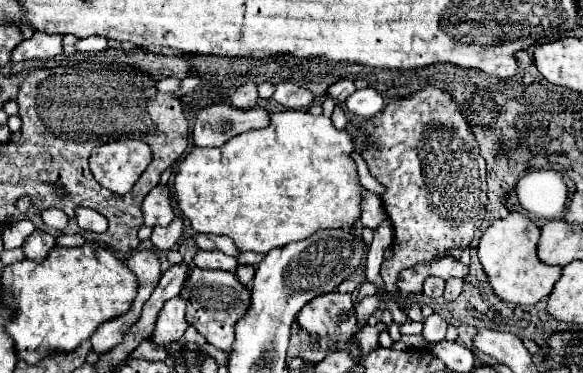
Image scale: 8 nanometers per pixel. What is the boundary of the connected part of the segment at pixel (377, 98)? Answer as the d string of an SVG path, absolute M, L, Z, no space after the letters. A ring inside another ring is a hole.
M366 87L366 89L356 91L352 97L348 97L346 107L348 107L348 111L352 111L364 119L370 119L378 111L382 111L384 101L382 101L382 95L378 95L372 87Z

